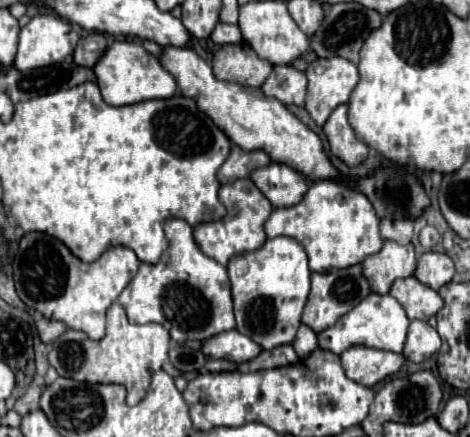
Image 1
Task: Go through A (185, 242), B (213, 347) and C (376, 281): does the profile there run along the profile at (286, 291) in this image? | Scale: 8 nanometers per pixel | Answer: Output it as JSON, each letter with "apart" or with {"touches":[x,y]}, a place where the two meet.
{"A":{"touches":[231,296]},"B":{"touches":[249,338]},"C":"apart"}

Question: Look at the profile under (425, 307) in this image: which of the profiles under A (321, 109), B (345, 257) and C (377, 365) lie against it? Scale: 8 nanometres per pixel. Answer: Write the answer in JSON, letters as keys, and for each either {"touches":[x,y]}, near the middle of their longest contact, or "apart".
{"A":"apart","B":"apart","C":"apart"}

